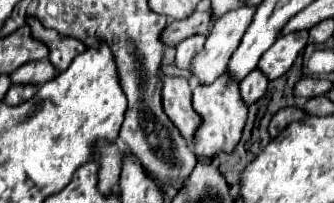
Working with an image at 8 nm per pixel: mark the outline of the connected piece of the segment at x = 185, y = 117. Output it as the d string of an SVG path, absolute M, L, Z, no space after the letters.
M163 77L163 109L185 141L193 147L197 127L201 125L199 113L191 105L191 87L187 79Z

